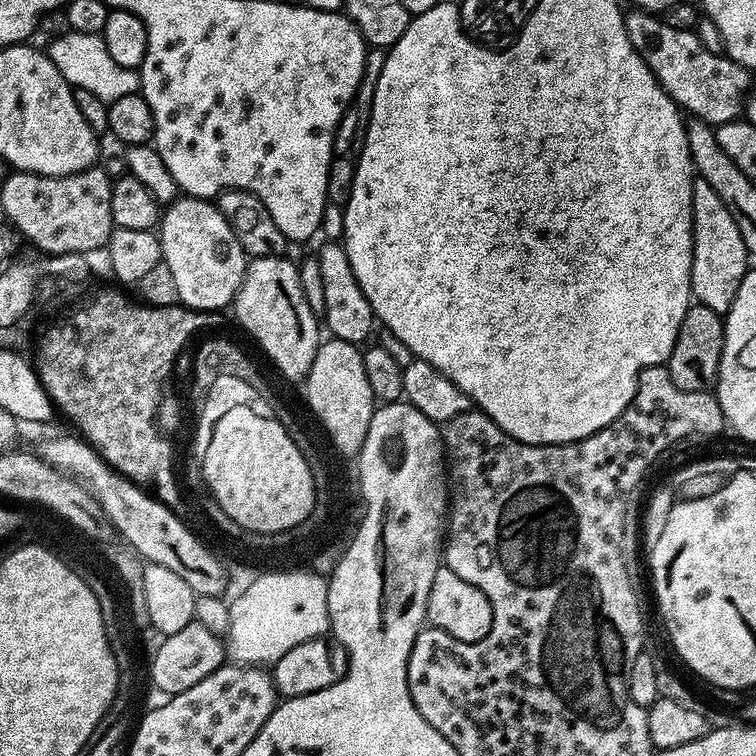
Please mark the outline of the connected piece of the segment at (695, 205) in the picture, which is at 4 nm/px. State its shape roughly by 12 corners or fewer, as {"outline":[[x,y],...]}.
{"outline":[[692,182],[692,295],[726,314],[750,267],[710,182]]}

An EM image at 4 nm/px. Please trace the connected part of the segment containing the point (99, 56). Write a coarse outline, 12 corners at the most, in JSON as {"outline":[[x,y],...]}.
{"outline":[[71,30],[46,51],[73,89],[107,105],[140,92],[103,35]]}

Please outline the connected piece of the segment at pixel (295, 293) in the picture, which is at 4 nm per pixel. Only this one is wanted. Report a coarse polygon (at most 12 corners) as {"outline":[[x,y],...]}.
{"outline":[[249,259],[237,322],[286,379],[322,343],[299,267]]}

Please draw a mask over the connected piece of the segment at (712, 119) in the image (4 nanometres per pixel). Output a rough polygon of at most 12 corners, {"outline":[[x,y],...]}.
{"outline":[[624,13],[630,46],[689,117],[737,119],[748,69],[695,31]]}

